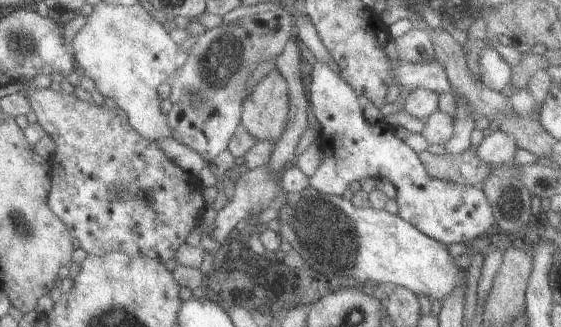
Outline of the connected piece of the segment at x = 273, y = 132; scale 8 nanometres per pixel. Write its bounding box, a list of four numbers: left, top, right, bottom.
[240,68,287,142]

